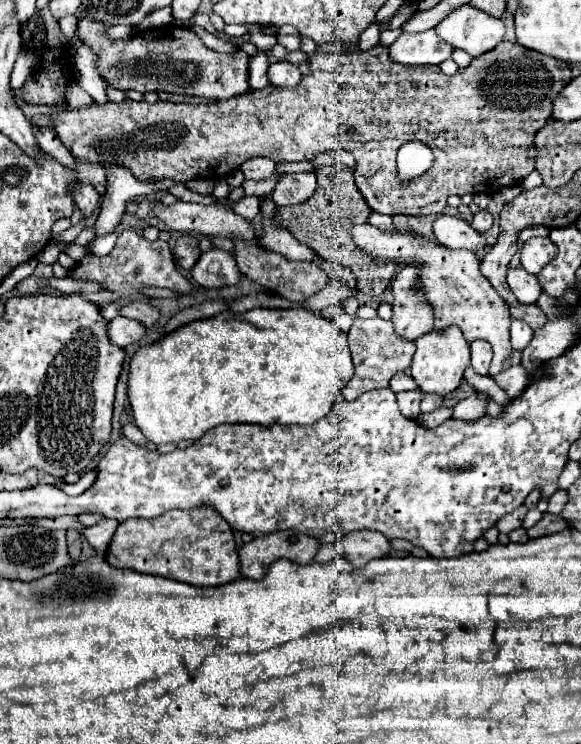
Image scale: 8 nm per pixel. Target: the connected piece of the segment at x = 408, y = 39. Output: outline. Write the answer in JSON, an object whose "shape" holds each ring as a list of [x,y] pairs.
{"shape":[[[434,29],[422,33],[402,33],[390,45],[390,57],[402,65],[440,65],[452,55],[454,47],[440,39]]]}

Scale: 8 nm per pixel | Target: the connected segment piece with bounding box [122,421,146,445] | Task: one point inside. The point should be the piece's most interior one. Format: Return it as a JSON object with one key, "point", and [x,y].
{"point":[131,431]}

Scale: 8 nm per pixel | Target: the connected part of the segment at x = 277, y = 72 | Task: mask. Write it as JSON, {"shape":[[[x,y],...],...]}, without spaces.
{"shape":[[[276,61],[276,63],[270,63],[268,67],[268,79],[276,87],[296,87],[302,79],[302,73],[298,71],[296,65],[288,61]]]}

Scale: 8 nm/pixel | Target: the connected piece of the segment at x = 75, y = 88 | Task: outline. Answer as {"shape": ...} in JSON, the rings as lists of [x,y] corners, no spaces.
{"shape":[[[77,83],[67,85],[65,95],[67,102],[73,108],[82,108],[94,103],[92,97]]]}

